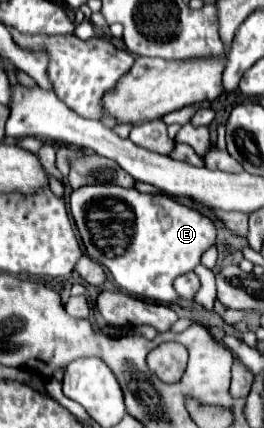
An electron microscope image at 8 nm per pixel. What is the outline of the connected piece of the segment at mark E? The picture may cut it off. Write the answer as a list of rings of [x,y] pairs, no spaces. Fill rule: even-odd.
[[[86,185],[72,191],[70,211],[86,253],[94,261],[104,263],[126,293],[158,303],[176,303],[180,299],[172,281],[192,271],[200,263],[202,253],[214,245],[216,239],[216,227],[208,217],[164,193],[140,193],[118,185]],[[162,239],[164,245],[158,245]]]

